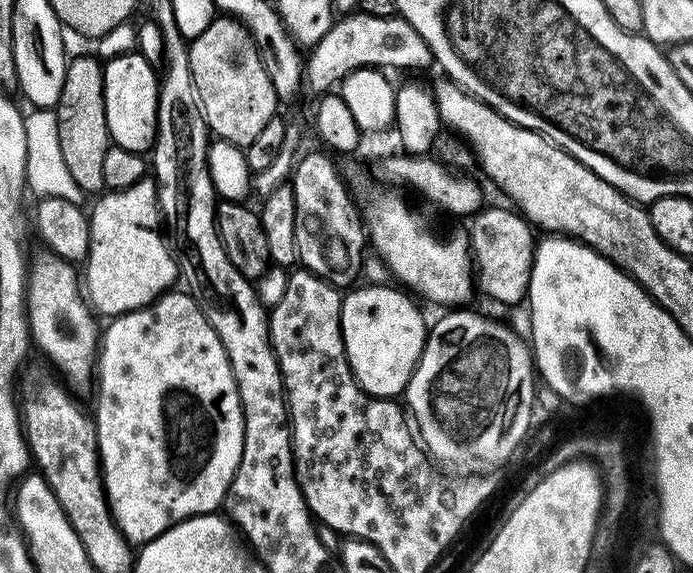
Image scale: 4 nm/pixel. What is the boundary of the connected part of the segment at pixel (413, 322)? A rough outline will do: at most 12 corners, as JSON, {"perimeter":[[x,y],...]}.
{"perimeter":[[407,291],[340,302],[348,365],[367,396],[400,398],[430,324]]}

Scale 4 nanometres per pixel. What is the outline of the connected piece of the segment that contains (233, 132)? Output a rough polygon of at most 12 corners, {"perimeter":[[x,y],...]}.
{"perimeter":[[222,14],[189,41],[209,131],[246,150],[280,103]]}

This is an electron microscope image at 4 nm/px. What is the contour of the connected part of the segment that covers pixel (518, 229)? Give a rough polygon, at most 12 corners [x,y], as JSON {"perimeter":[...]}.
{"perimeter":[[511,207],[470,220],[479,291],[496,300],[528,290],[537,241]]}

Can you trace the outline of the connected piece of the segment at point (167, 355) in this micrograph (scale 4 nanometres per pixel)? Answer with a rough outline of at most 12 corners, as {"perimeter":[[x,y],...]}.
{"perimeter":[[195,295],[109,319],[108,508],[143,546],[225,503],[244,453]]}

